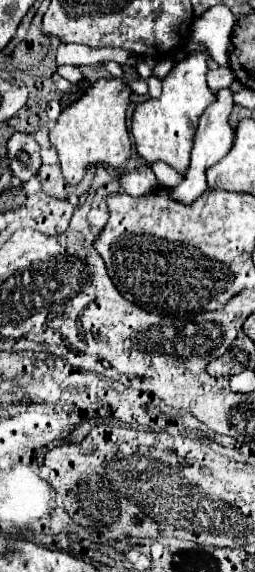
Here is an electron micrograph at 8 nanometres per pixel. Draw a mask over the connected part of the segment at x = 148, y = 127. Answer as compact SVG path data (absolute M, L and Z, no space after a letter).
M194 50L184 56L184 60L176 62L170 70L170 74L164 78L164 90L160 98L150 98L136 106L132 116L132 134L136 140L138 154L148 162L162 160L176 168L180 174L186 172L190 164L190 150L194 132L198 126L198 118L202 112L216 100L216 94L206 84L208 74L208 50Z

